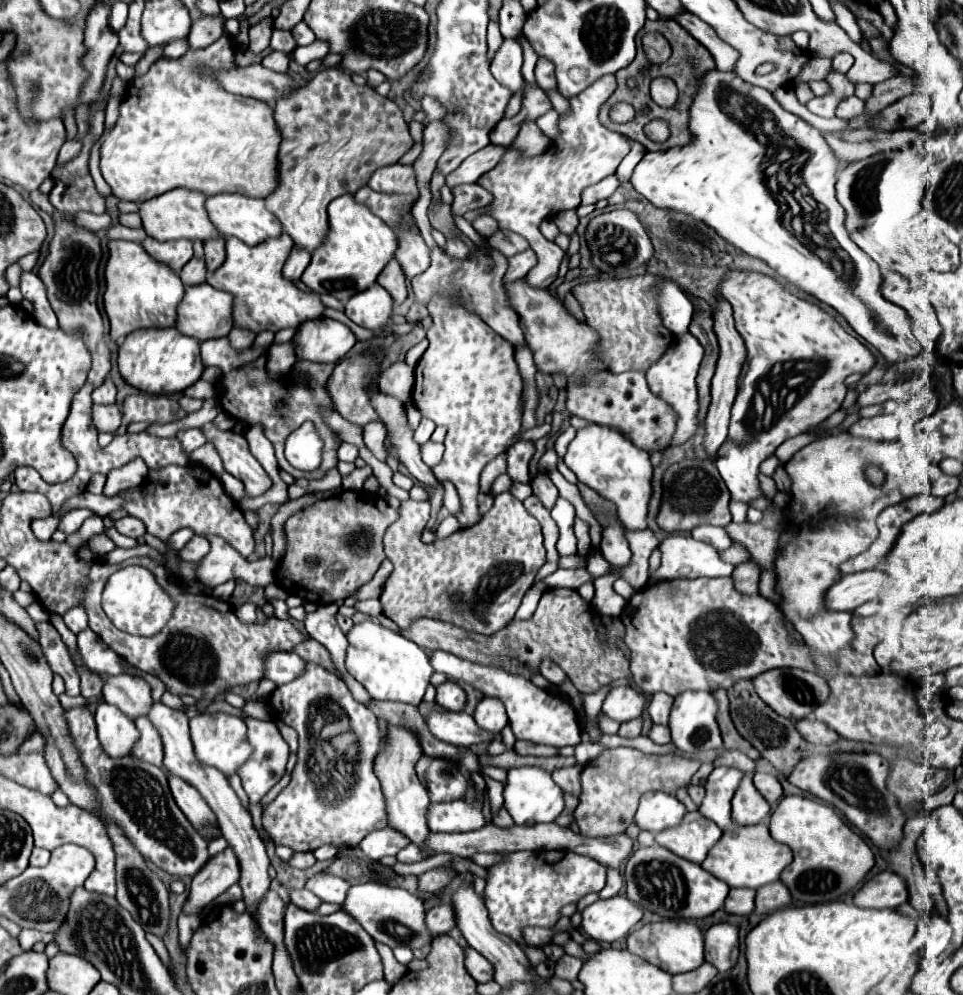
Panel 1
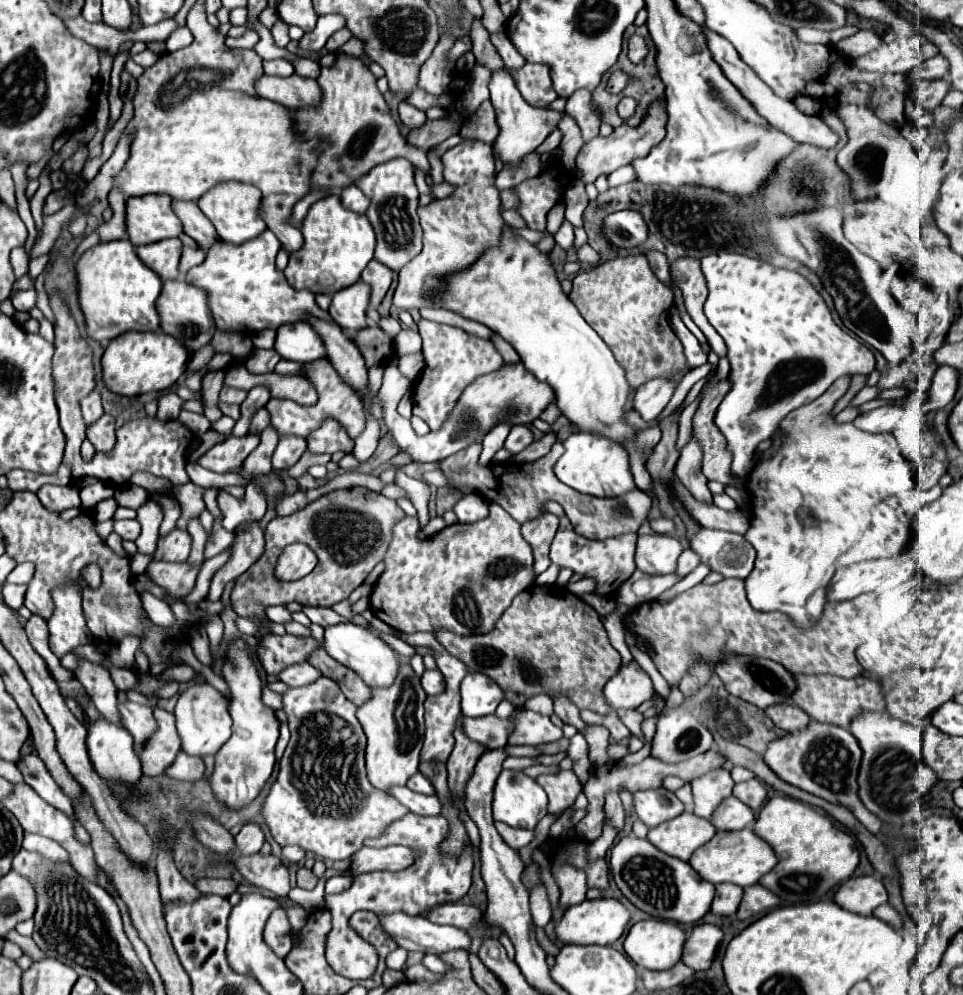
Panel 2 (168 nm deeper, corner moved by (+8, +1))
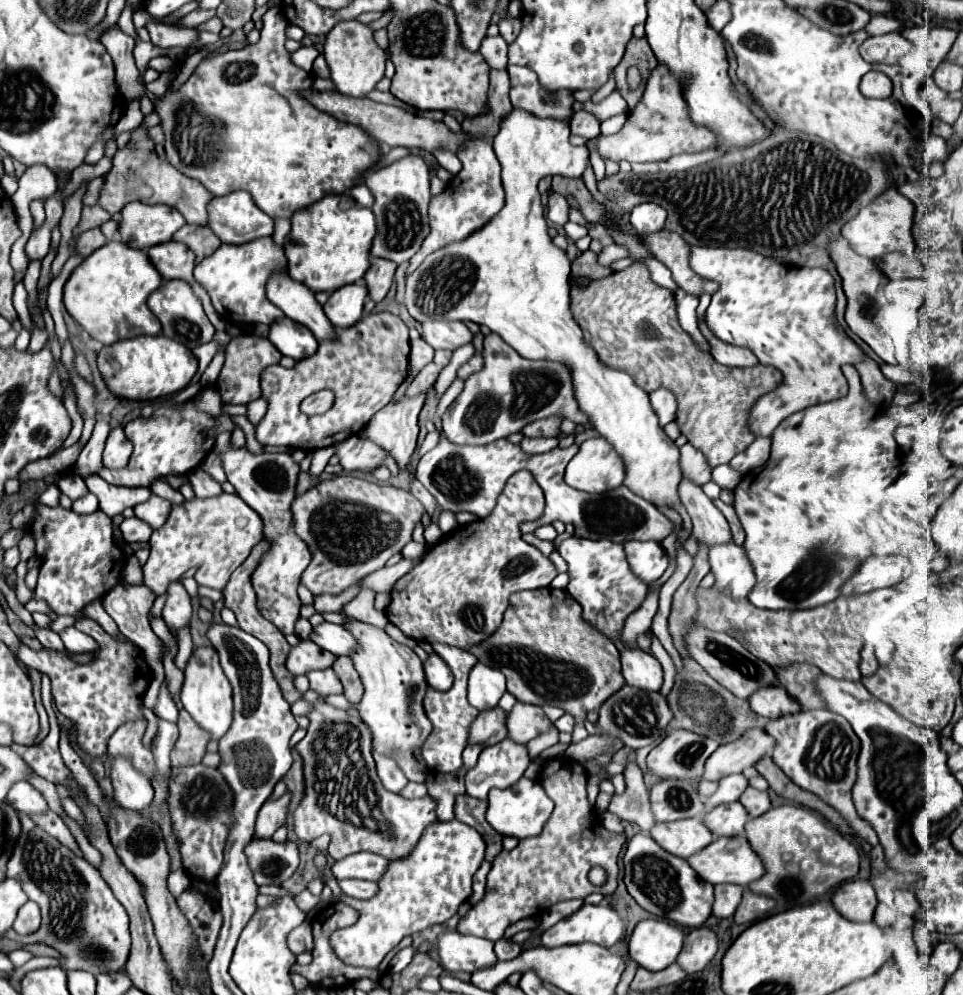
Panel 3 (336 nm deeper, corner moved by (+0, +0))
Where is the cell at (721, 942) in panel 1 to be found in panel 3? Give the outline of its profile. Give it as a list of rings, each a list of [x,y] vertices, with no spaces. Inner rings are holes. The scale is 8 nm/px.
[[[699,927],[693,929],[687,937],[685,937],[685,945],[681,951],[681,957],[677,957],[677,963],[687,971],[687,973],[697,973],[703,971],[711,959],[717,953],[717,935],[707,929],[707,927]]]

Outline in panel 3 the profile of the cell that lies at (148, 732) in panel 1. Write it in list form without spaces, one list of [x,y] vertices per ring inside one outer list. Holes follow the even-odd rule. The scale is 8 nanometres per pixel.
[[[185,711],[179,713],[177,727],[179,727],[179,739],[171,751],[171,765],[187,767],[187,765],[201,763],[209,737],[205,737],[205,733],[201,733],[201,729],[197,729],[197,723]]]

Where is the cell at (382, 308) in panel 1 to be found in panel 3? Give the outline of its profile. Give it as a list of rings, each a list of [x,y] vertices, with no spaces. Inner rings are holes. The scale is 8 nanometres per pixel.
[[[357,281],[353,285],[345,285],[345,289],[337,289],[337,293],[329,297],[323,309],[325,315],[333,321],[333,325],[347,329],[357,321],[361,321],[365,299],[367,299],[367,285],[363,281]]]

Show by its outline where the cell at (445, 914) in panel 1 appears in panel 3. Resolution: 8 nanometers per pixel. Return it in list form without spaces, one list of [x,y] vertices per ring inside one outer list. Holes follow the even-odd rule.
[[[559,757],[543,763],[539,777],[545,793],[553,799],[555,809],[541,835],[521,839],[513,851],[501,851],[489,871],[485,897],[473,905],[457,923],[459,933],[477,935],[489,941],[499,941],[505,929],[519,919],[537,917],[555,903],[567,899],[585,899],[591,893],[613,895],[617,889],[617,857],[625,843],[625,835],[603,829],[601,819],[587,801],[587,773],[577,761]],[[591,867],[603,867],[609,875],[603,887],[591,885],[587,879]]]

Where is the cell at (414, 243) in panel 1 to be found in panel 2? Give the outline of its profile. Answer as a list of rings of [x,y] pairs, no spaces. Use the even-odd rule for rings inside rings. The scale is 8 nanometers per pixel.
[[[393,158],[381,166],[375,166],[365,176],[359,176],[355,184],[369,196],[371,206],[367,208],[365,216],[373,224],[373,230],[377,234],[377,248],[375,258],[389,266],[393,272],[399,272],[401,266],[405,266],[413,256],[421,252],[421,226],[417,218],[417,206],[419,206],[419,192],[415,186],[415,168],[405,158]]]

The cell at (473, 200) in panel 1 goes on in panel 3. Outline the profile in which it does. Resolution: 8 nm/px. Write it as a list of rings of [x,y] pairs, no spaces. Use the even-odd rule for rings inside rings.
[[[341,21],[337,23],[325,41],[325,59],[331,69],[331,81],[335,83],[335,89],[349,97],[367,97],[377,83],[385,77],[385,61],[387,55],[383,49],[377,47],[373,39],[373,31],[367,25],[361,25],[357,21]]]

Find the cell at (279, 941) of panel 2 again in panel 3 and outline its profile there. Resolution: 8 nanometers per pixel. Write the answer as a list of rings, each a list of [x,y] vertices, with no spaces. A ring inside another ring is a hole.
[[[303,921],[299,927],[295,927],[289,935],[287,935],[287,945],[289,949],[297,955],[301,951],[311,951],[313,947],[313,937],[311,937],[311,925],[309,921]]]

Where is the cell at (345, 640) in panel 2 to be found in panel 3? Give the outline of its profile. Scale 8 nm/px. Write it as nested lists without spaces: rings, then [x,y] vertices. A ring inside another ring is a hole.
[[[321,623],[313,627],[311,641],[315,641],[319,647],[331,651],[333,655],[351,655],[353,649],[357,649],[357,639],[343,627],[335,623]]]

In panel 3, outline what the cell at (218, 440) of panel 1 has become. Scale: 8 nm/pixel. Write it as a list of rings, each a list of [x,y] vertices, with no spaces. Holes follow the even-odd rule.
[[[371,313],[365,315],[357,325],[349,329],[341,329],[341,345],[325,345],[319,343],[319,351],[313,357],[297,361],[293,369],[285,369],[281,365],[269,365],[261,373],[261,391],[269,403],[267,415],[255,427],[255,437],[261,445],[283,445],[303,451],[315,451],[321,447],[331,447],[337,441],[343,441],[351,435],[357,435],[369,419],[385,407],[393,393],[407,377],[407,355],[409,355],[409,329],[407,325],[391,313]],[[319,389],[331,389],[335,393],[333,407],[323,415],[303,415],[299,411],[299,403],[305,395],[311,395]]]

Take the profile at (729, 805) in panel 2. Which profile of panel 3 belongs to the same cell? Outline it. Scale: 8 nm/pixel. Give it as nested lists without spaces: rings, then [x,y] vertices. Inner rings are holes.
[[[735,801],[729,805],[719,805],[717,809],[711,809],[705,815],[705,825],[715,833],[713,837],[733,837],[733,835],[743,835],[745,833],[745,823],[749,821],[747,809]]]

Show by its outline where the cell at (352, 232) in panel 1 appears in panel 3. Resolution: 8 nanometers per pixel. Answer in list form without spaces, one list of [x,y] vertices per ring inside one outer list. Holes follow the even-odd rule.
[[[349,193],[341,195],[327,195],[317,205],[311,205],[305,209],[305,213],[295,213],[291,221],[291,233],[285,239],[285,255],[289,259],[289,277],[293,281],[299,281],[307,285],[311,291],[327,291],[333,293],[341,289],[343,285],[357,283],[363,279],[363,275],[369,269],[369,257],[371,257],[371,245],[377,235],[375,215],[371,209],[359,207]]]

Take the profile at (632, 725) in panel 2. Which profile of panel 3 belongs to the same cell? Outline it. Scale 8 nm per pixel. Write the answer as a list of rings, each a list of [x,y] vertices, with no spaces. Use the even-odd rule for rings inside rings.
[[[623,685],[613,697],[609,697],[609,701],[605,701],[605,705],[601,705],[597,725],[621,737],[627,747],[639,749],[645,745],[655,745],[661,739],[671,717],[671,709],[661,693],[641,693],[641,689]]]

